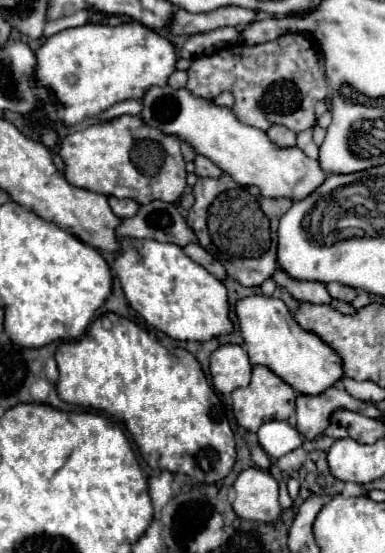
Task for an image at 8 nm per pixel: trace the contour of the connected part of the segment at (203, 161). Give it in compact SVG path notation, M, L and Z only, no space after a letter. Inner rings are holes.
M196 155L194 159L194 165L196 165L196 175L198 177L212 177L212 179L218 179L222 175L222 169L216 167L208 157L204 155Z

